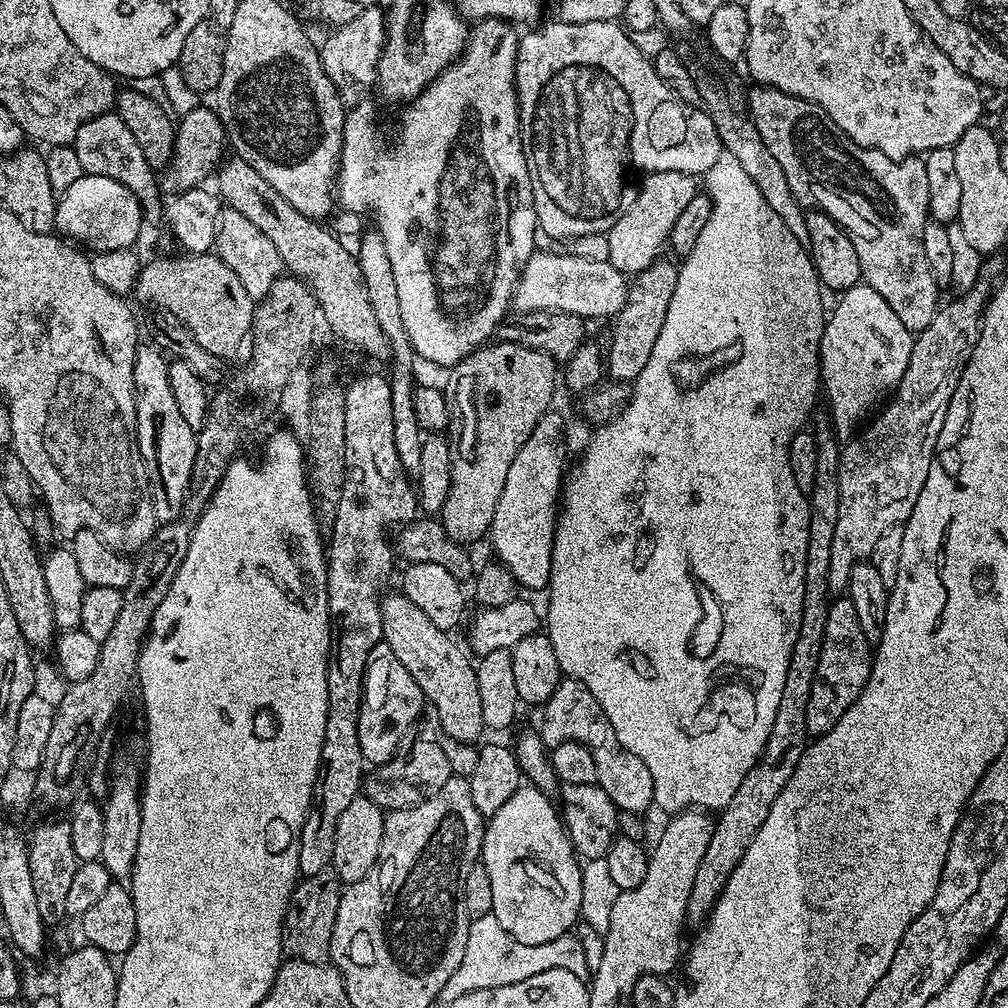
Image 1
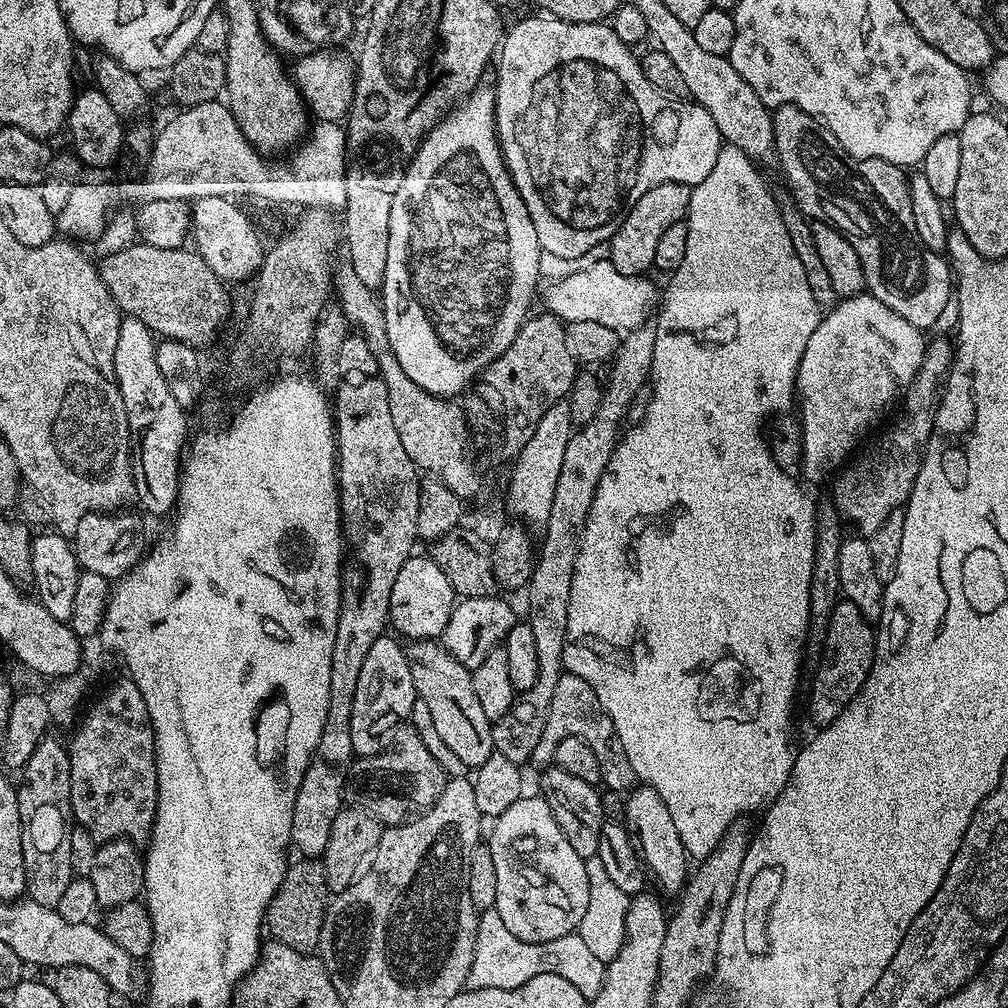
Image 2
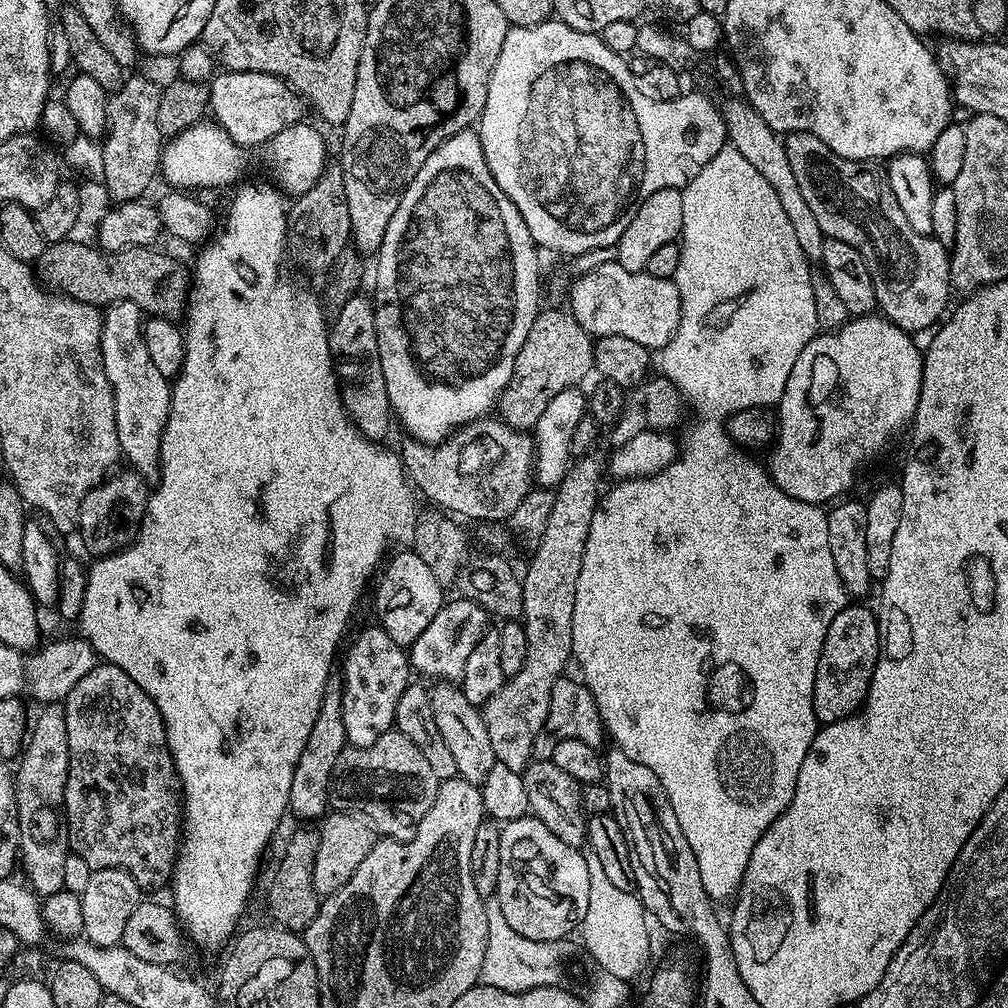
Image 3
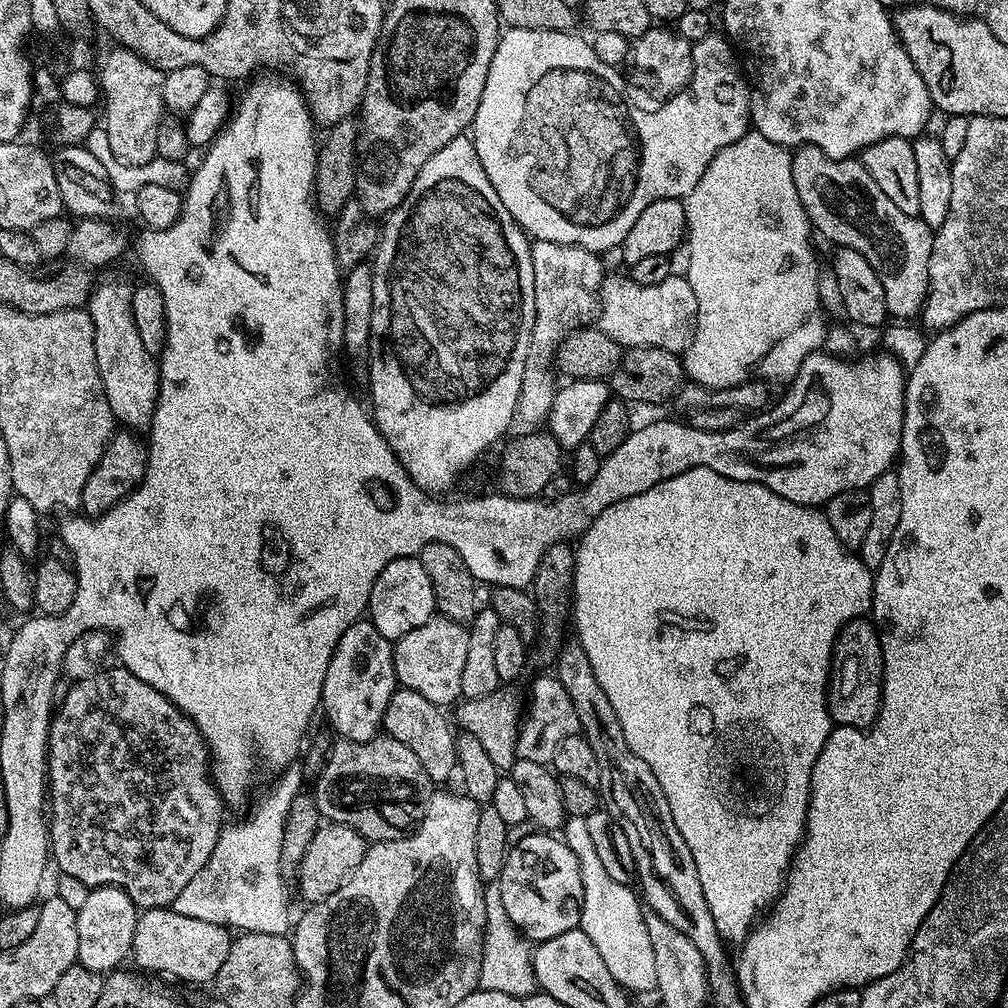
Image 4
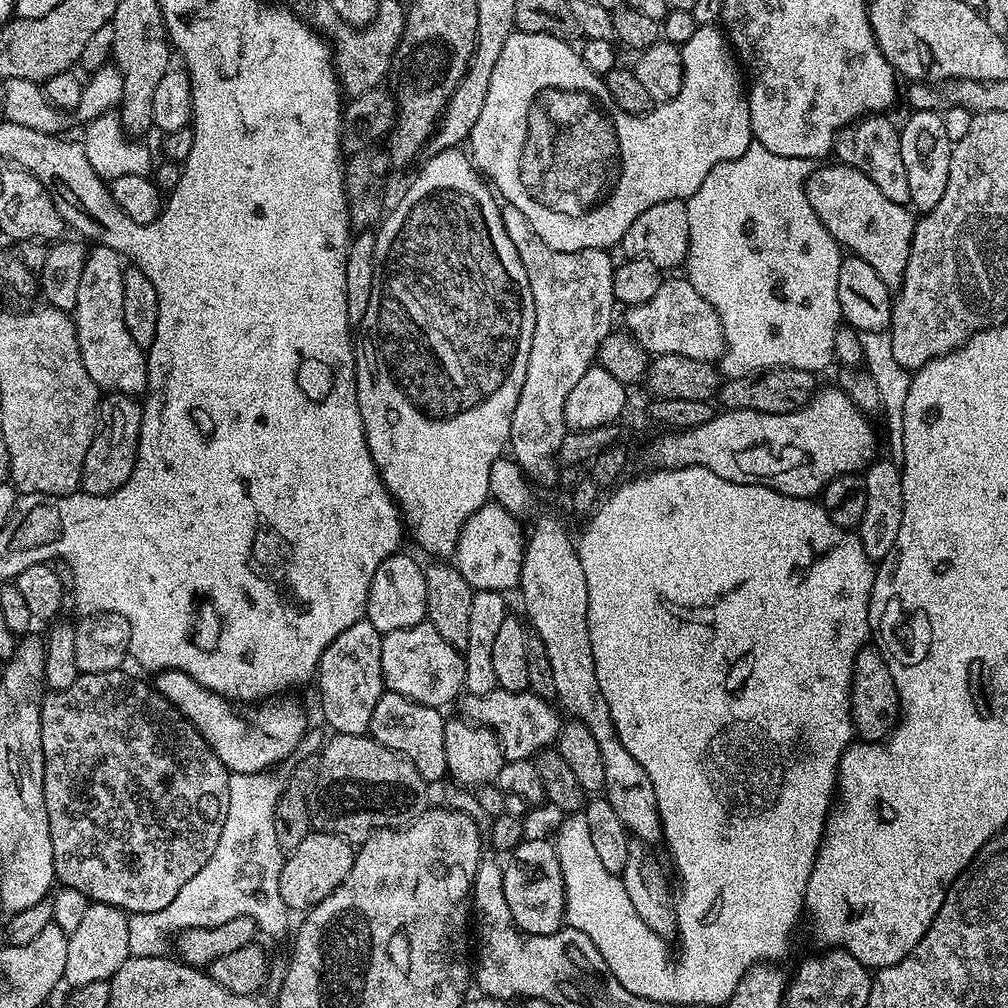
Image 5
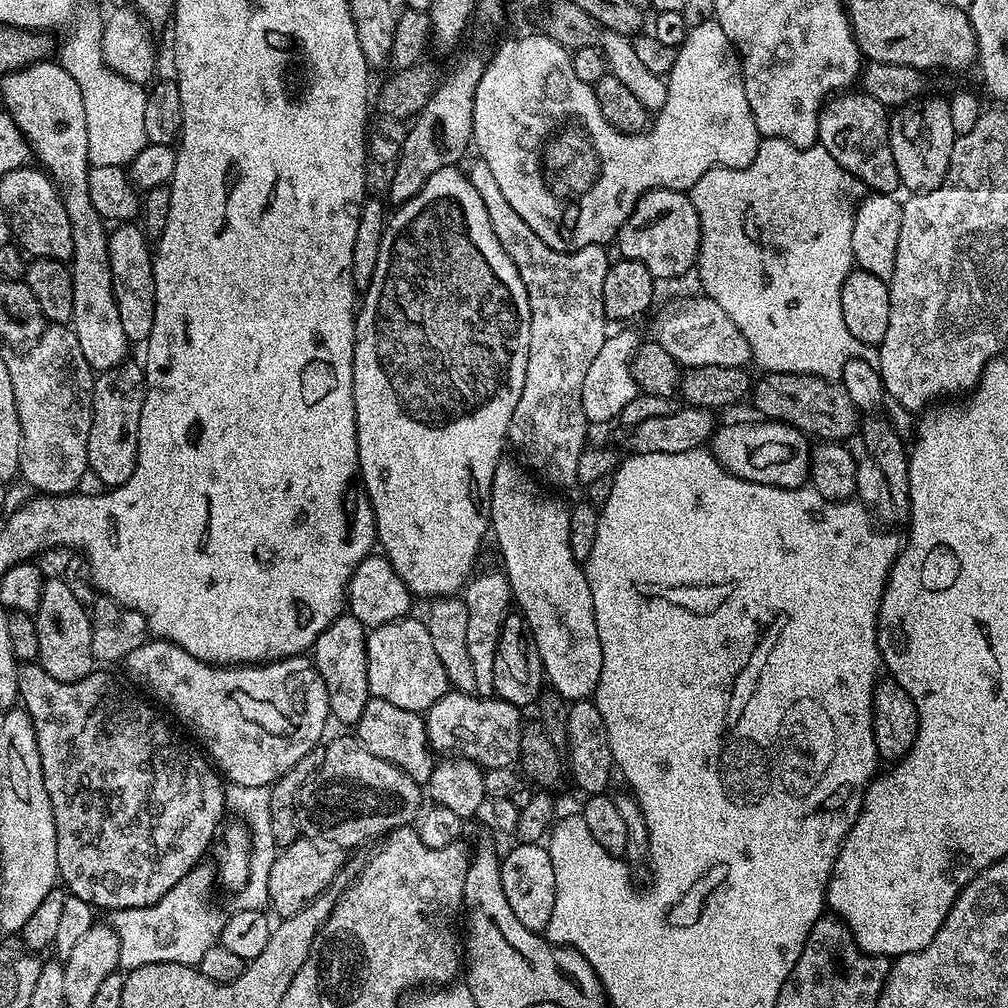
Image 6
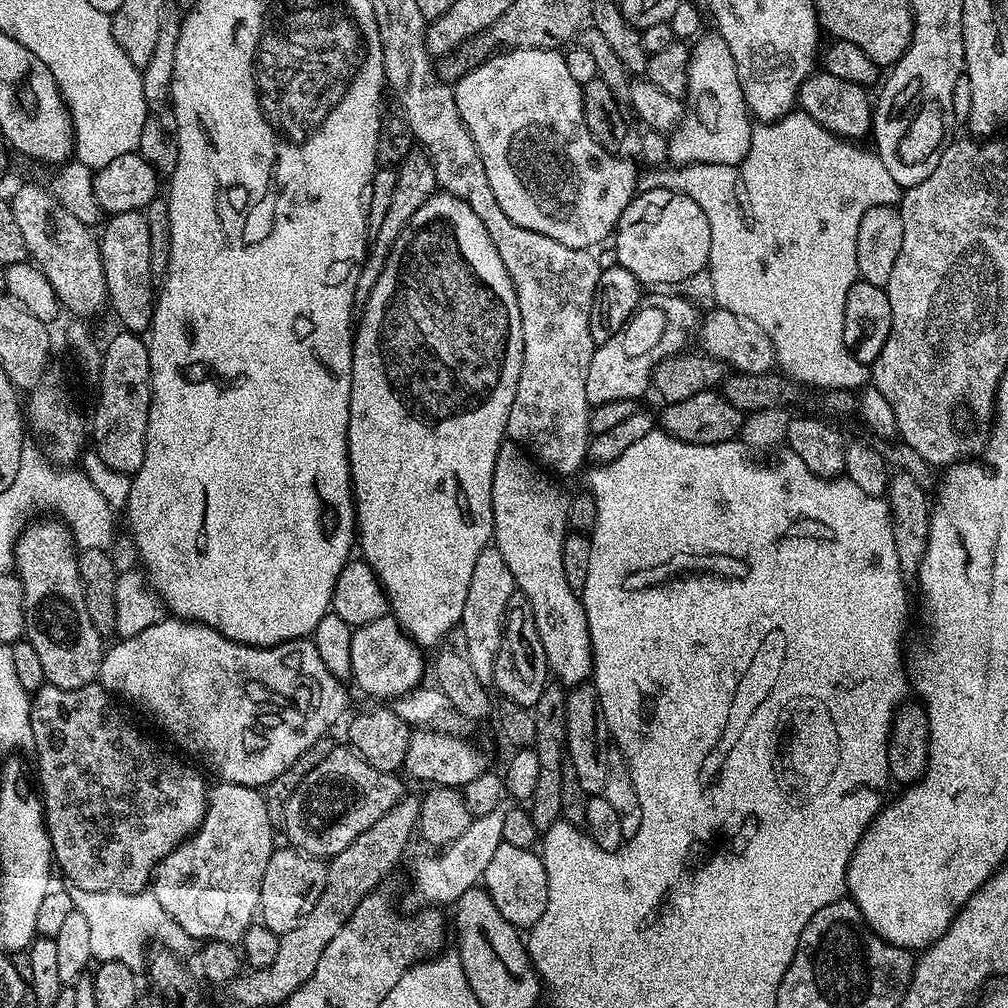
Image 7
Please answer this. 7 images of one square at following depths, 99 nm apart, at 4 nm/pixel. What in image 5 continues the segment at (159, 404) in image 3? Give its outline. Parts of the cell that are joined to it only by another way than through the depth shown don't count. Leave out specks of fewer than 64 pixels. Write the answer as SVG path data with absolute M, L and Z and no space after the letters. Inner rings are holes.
M96 244L87 253L85 269L78 284L74 319L86 374L94 378L101 390L139 397L148 387L148 358L145 349L135 344L123 322L123 276L126 268L120 263L120 253L110 250L105 244Z

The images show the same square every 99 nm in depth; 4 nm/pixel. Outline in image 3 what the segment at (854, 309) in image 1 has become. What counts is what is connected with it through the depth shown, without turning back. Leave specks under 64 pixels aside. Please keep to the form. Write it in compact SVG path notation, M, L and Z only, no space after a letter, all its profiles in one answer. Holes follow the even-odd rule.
M869 314L867 316L853 316L849 318L843 326L832 331L821 331L813 340L808 343L806 350L798 354L798 362L794 362L794 370L786 382L786 390L782 394L778 405L778 423L776 434L767 453L766 467L772 480L790 498L798 498L807 504L827 505L829 502L836 502L845 495L844 492L856 480L856 475L860 472L860 467L867 460L872 460L888 443L892 436L896 436L900 431L907 429L916 417L916 407L920 401L920 387L924 377L924 358L921 345L916 345L909 333L902 331L894 322L890 322L883 314Z

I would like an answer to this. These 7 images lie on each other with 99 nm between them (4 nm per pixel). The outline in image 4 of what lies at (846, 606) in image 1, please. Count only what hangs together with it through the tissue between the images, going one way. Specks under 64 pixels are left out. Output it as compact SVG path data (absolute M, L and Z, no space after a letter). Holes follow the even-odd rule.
M871 619L852 620L840 630L828 675L828 714L833 725L867 730L876 723L884 697L884 651Z

